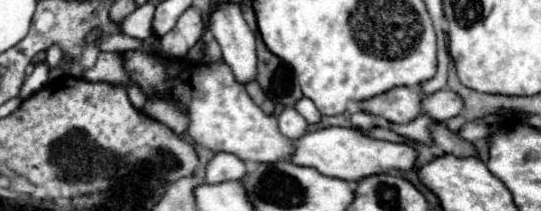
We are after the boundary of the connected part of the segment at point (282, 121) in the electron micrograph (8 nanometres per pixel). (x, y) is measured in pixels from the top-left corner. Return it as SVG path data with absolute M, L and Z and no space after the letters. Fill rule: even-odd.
M284 108L280 112L280 116L278 116L278 128L280 128L280 132L284 136L296 140L296 138L300 138L306 132L308 122L294 108Z

